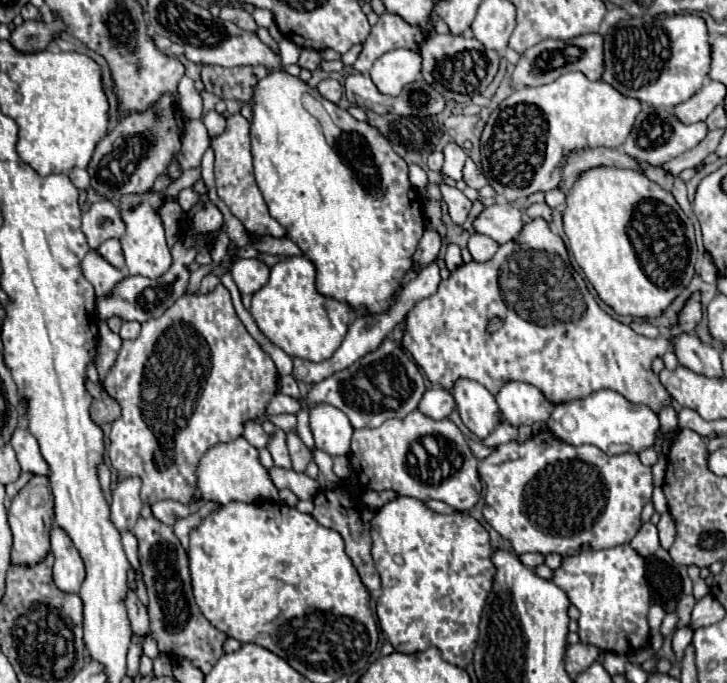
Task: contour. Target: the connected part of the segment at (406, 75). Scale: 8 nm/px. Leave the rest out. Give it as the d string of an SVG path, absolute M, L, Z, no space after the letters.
M391 50L375 60L371 68L371 80L381 94L397 96L403 86L419 76L421 56L415 50Z

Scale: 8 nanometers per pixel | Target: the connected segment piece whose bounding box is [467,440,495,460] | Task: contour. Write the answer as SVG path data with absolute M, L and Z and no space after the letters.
M467 440L469 442L469 448L471 448L471 452L479 458L479 460L483 460L483 458L487 458L493 450L495 450L495 446L485 446L483 442L473 442L473 440Z

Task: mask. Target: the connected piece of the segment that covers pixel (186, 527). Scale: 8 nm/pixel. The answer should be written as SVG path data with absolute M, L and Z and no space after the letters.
M205 504L199 512L195 512L195 514L191 514L191 516L187 516L187 518L181 518L181 520L177 520L175 522L175 536L179 538L179 542L181 542L181 546L185 548L185 552L187 552L187 546L189 546L189 532L193 530L193 528L197 528L197 524L211 512L211 508L213 506L209 506L209 504Z

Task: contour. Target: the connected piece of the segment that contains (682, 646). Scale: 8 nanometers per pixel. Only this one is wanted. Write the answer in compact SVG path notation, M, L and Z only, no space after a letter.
M681 626L681 628L677 628L675 634L673 634L673 654L675 654L675 658L677 658L679 662L683 660L685 650L687 650L687 646L691 644L691 636L693 636L691 626Z

